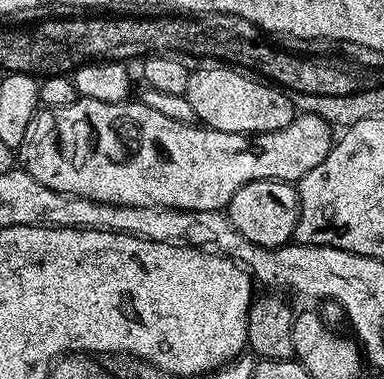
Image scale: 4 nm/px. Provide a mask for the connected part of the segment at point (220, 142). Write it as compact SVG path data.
M79 97L73 103L66 105L64 109L54 110L52 117L55 118L52 121L47 117L42 117L40 116L32 124L29 131L25 131L25 139L17 150L17 157L22 168L26 169L29 175L33 175L33 179L37 179L37 183L45 183L45 187L53 187L53 191L61 191L69 195L81 195L85 199L124 205L125 207L169 207L170 209L184 209L185 211L223 211L226 210L228 203L233 199L233 195L237 195L237 191L241 191L241 187L245 187L245 183L253 183L261 179L298 183L305 175L309 175L309 171L313 171L313 167L317 167L317 163L321 163L321 159L325 159L325 155L329 155L333 144L332 126L328 125L325 119L308 113L299 113L288 125L277 131L230 133L229 131L209 129L199 123L178 122L177 119L161 115L153 107L143 105L139 99L126 99L117 103L101 103L101 99Z

